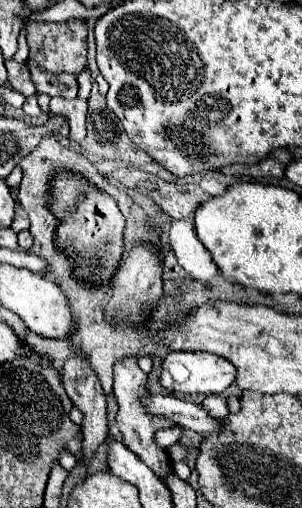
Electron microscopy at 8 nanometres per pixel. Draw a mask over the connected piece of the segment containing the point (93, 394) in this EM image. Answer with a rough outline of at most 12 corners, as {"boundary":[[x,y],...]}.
{"boundary":[[81,354],[61,376],[67,396],[85,414],[83,460],[107,436],[107,402],[97,372]]}

